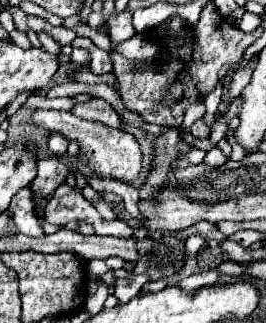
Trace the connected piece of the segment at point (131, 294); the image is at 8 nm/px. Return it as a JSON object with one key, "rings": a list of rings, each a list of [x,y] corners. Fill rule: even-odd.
{"rings":[[[123,268],[115,270],[114,274],[115,278],[117,278],[114,286],[114,295],[119,300],[119,305],[129,302],[139,294],[145,283],[151,281],[147,274],[134,275]],[[122,280],[125,282],[120,282]]]}

